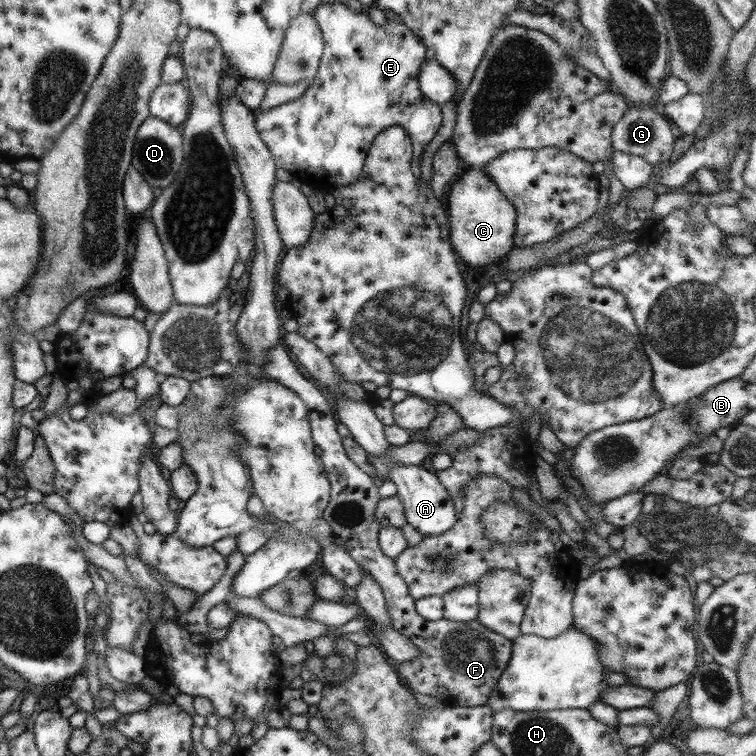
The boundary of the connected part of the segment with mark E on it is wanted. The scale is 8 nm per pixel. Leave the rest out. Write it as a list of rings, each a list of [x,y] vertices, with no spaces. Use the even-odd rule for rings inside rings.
[[[322,1],[312,16],[319,27],[324,45],[315,79],[296,101],[288,101],[267,112],[253,112],[255,130],[271,153],[276,168],[283,168],[292,177],[312,188],[347,187],[359,181],[361,168],[374,136],[391,125],[397,125],[410,138],[410,170],[415,178],[420,180],[421,154],[442,120],[440,106],[425,99],[419,92],[417,76],[425,60],[425,46],[395,15],[386,17],[379,26],[375,25],[367,14],[357,13],[339,2]]]

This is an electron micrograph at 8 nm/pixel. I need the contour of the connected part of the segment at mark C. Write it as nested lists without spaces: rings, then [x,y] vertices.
[[[470,167],[458,181],[451,184],[446,205],[450,230],[448,241],[455,254],[471,266],[471,271],[477,271],[477,266],[498,263],[514,247],[514,206],[480,167]]]

